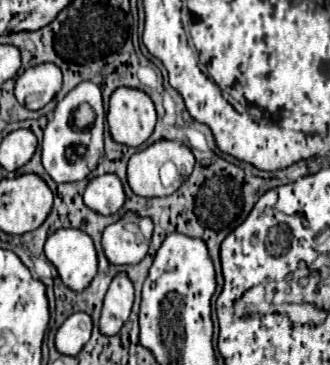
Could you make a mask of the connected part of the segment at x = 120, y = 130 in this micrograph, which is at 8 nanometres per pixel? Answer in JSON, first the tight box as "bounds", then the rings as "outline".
{"bounds":[106,87,156,147],"outline":[[[118,87],[112,93],[106,117],[112,139],[130,147],[142,145],[156,125],[152,99],[144,91],[132,87]]]}

